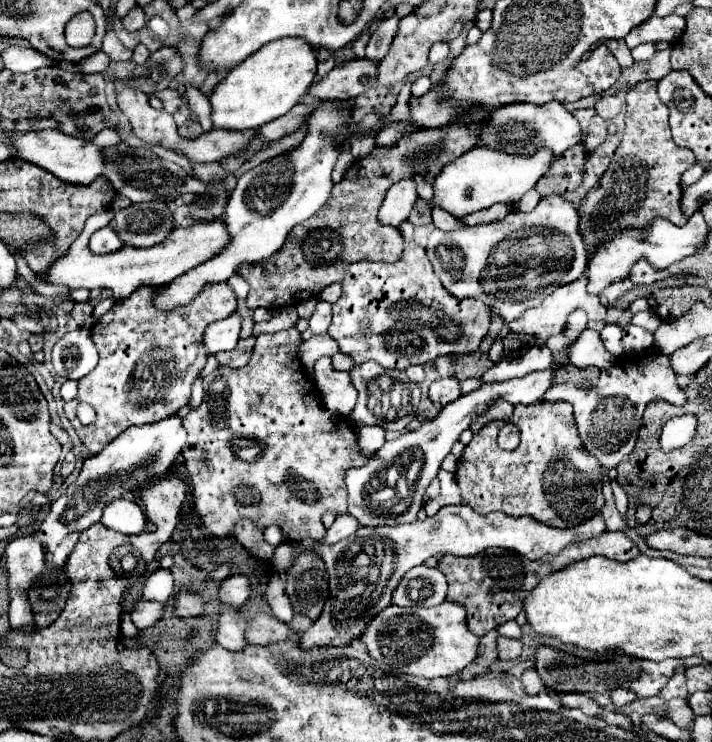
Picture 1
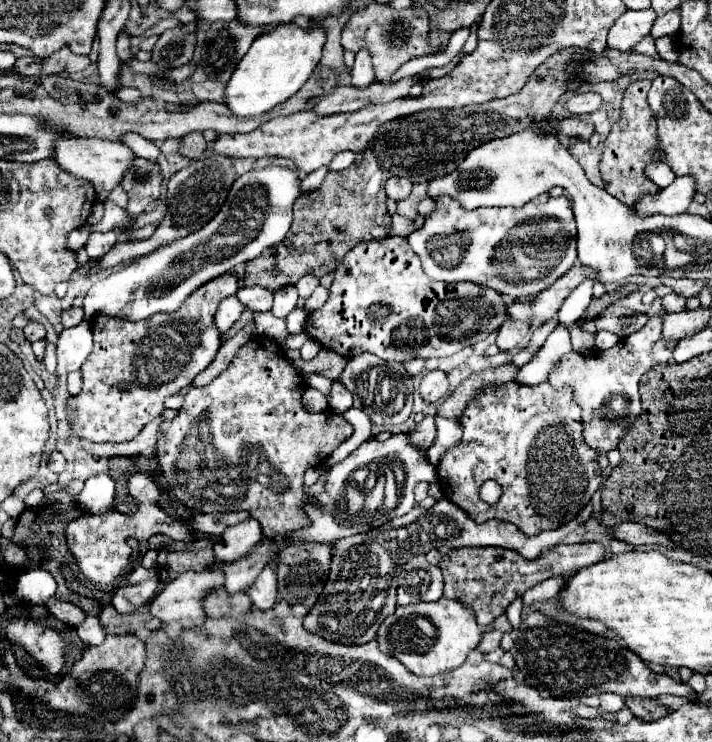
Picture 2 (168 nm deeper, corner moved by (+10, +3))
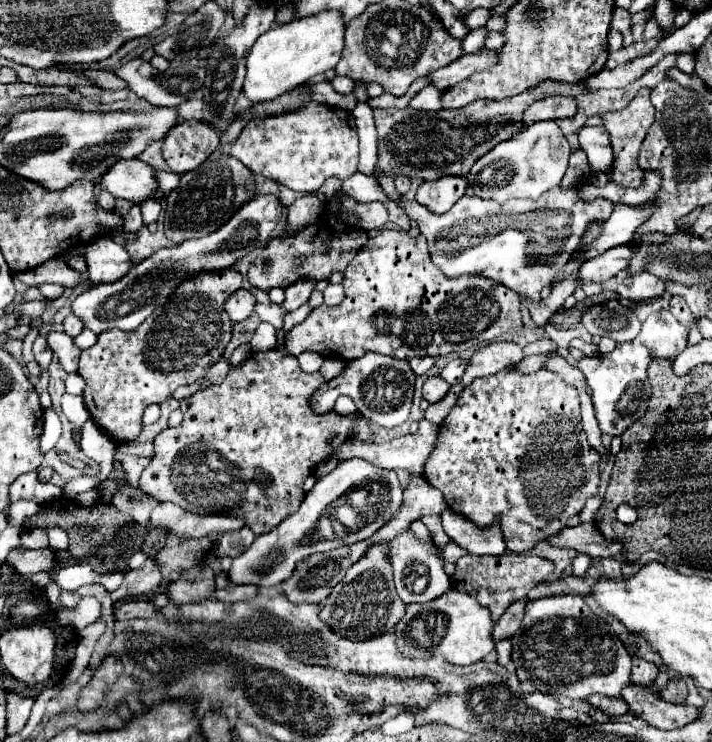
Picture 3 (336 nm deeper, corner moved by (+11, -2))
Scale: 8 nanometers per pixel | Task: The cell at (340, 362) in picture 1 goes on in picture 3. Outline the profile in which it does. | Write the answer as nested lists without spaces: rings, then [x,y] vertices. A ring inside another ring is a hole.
[[[325,357],[323,359],[323,365],[321,365],[321,373],[323,373],[323,379],[325,381],[331,381],[333,377],[341,375],[341,371],[345,369],[345,363],[341,359],[331,359],[331,357]]]

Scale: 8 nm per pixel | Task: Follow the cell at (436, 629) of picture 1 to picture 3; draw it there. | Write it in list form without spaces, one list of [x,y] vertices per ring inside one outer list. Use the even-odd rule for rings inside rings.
[[[447,589],[437,601],[425,605],[407,605],[405,617],[395,625],[397,649],[407,659],[431,659],[443,657],[453,665],[473,665],[481,661],[489,651],[495,649],[491,639],[493,621],[489,609],[473,601],[467,593],[457,589]]]

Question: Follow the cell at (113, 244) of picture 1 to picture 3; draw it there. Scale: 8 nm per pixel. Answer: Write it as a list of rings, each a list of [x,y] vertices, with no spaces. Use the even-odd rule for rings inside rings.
[[[101,237],[89,243],[85,261],[93,283],[117,281],[131,269],[127,251],[121,245],[117,245],[111,237]]]

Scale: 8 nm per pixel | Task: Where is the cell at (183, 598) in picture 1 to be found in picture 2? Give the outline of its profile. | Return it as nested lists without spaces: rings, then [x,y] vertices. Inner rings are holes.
[[[204,570],[204,572],[184,572],[180,578],[172,580],[162,592],[154,596],[150,602],[150,614],[164,624],[178,624],[190,630],[200,630],[206,614],[202,610],[202,600],[214,588],[224,586],[224,574],[220,570]]]

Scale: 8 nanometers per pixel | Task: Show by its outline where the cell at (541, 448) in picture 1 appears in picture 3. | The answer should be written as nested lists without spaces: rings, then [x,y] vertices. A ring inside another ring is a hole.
[[[503,369],[495,375],[489,375],[489,377],[481,377],[481,379],[475,379],[469,387],[463,389],[463,393],[459,395],[457,399],[457,405],[451,409],[451,413],[447,415],[447,419],[443,421],[441,429],[439,429],[439,437],[437,437],[437,445],[429,457],[429,461],[425,463],[425,479],[437,487],[449,509],[461,513],[465,519],[473,521],[475,525],[479,525],[481,529],[493,525],[495,517],[499,517],[499,527],[501,527],[501,533],[503,533],[503,539],[507,543],[507,549],[513,551],[513,553],[525,553],[529,549],[533,549],[539,541],[547,541],[551,539],[553,535],[557,535],[563,527],[567,527],[567,521],[577,515],[585,501],[593,495],[597,495],[597,489],[599,489],[599,481],[601,481],[601,475],[599,475],[599,461],[601,461],[601,455],[589,445],[587,437],[585,437],[585,431],[583,431],[583,425],[581,425],[581,407],[579,407],[579,395],[573,387],[569,387],[559,375],[551,373],[551,371],[537,371],[537,373],[531,373],[531,375],[521,375],[519,371],[511,371],[511,369]]]

